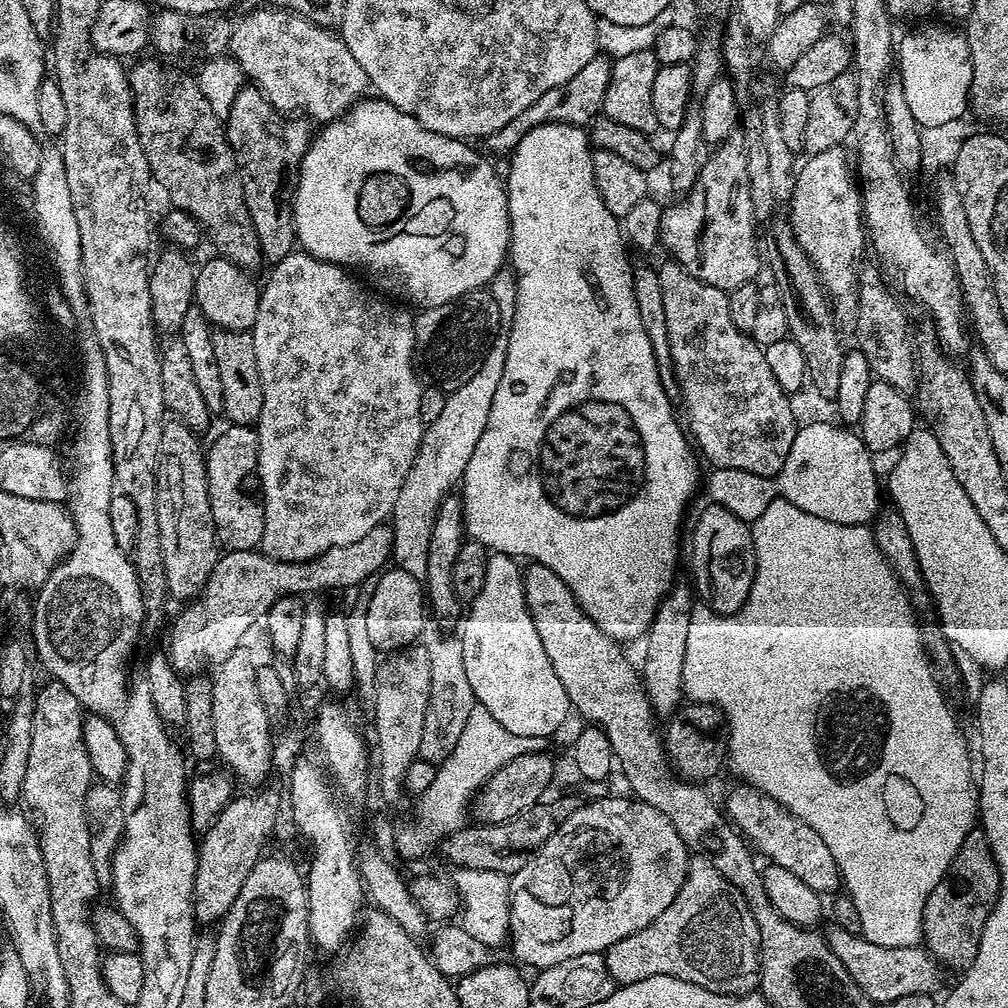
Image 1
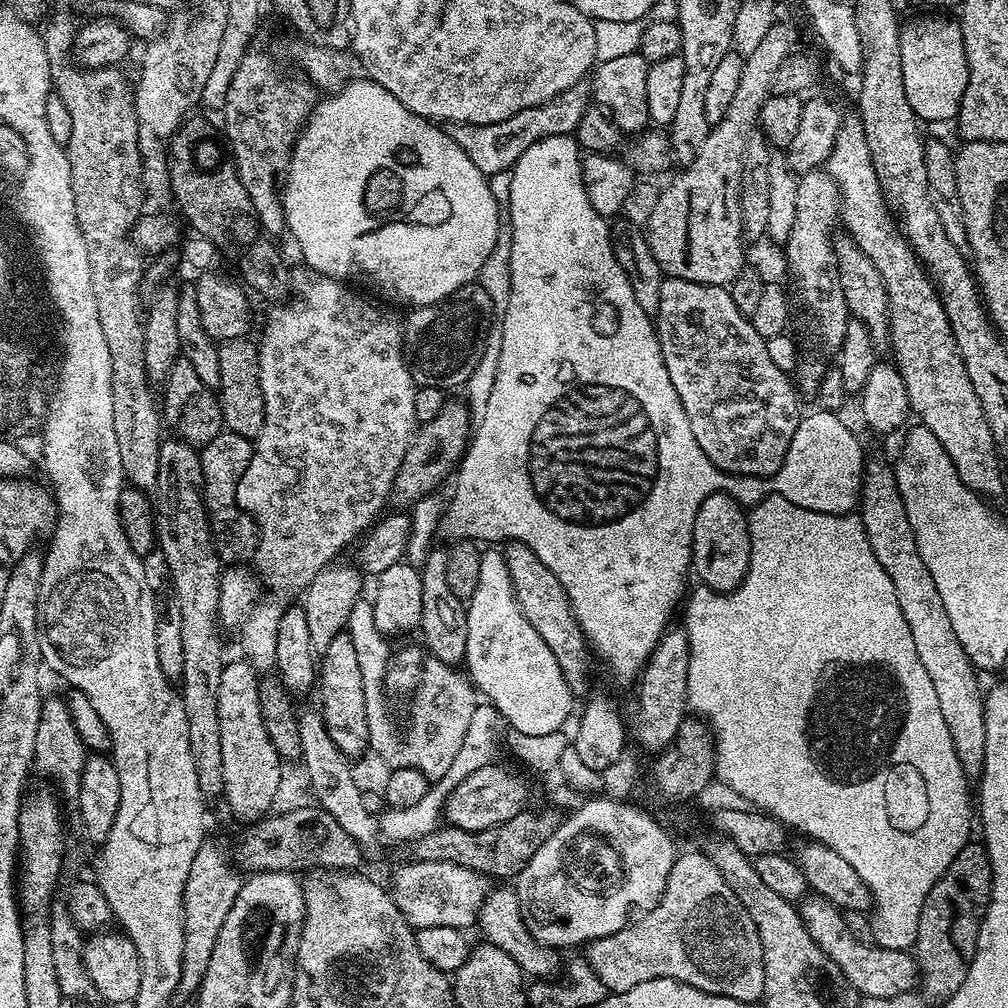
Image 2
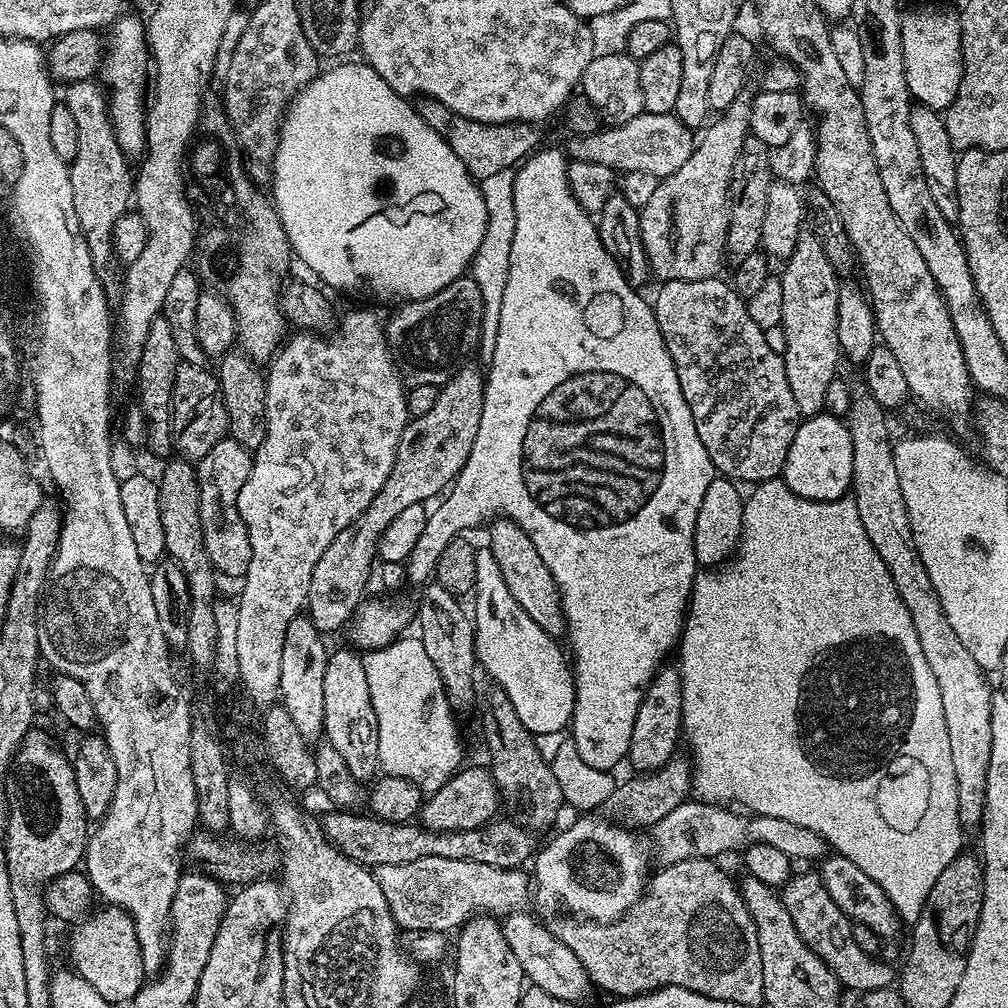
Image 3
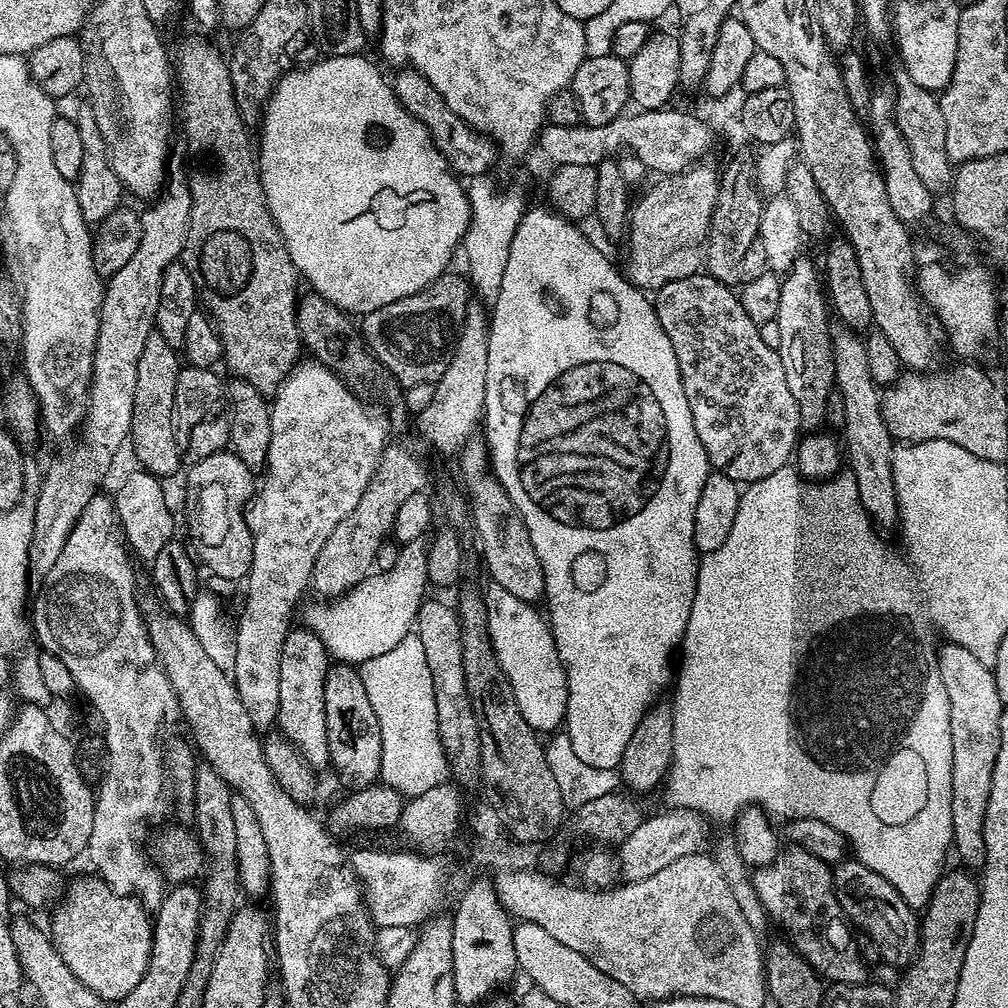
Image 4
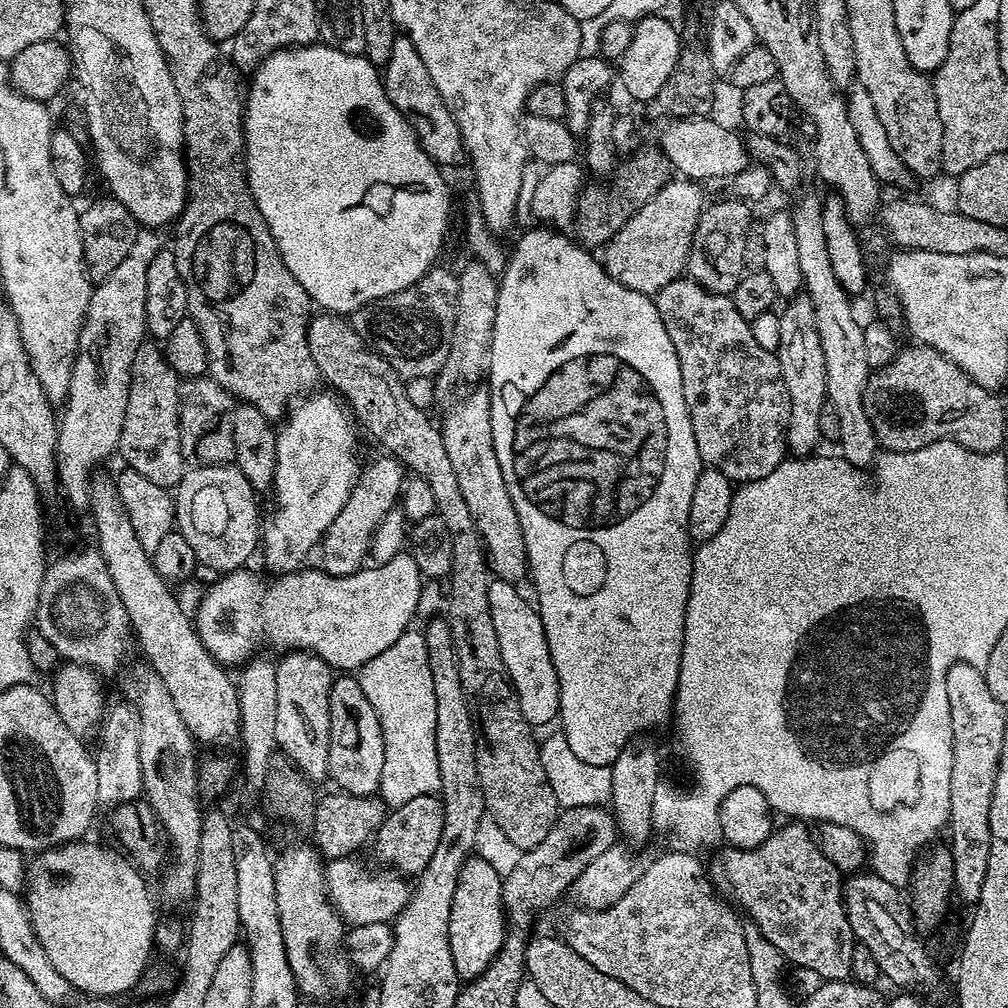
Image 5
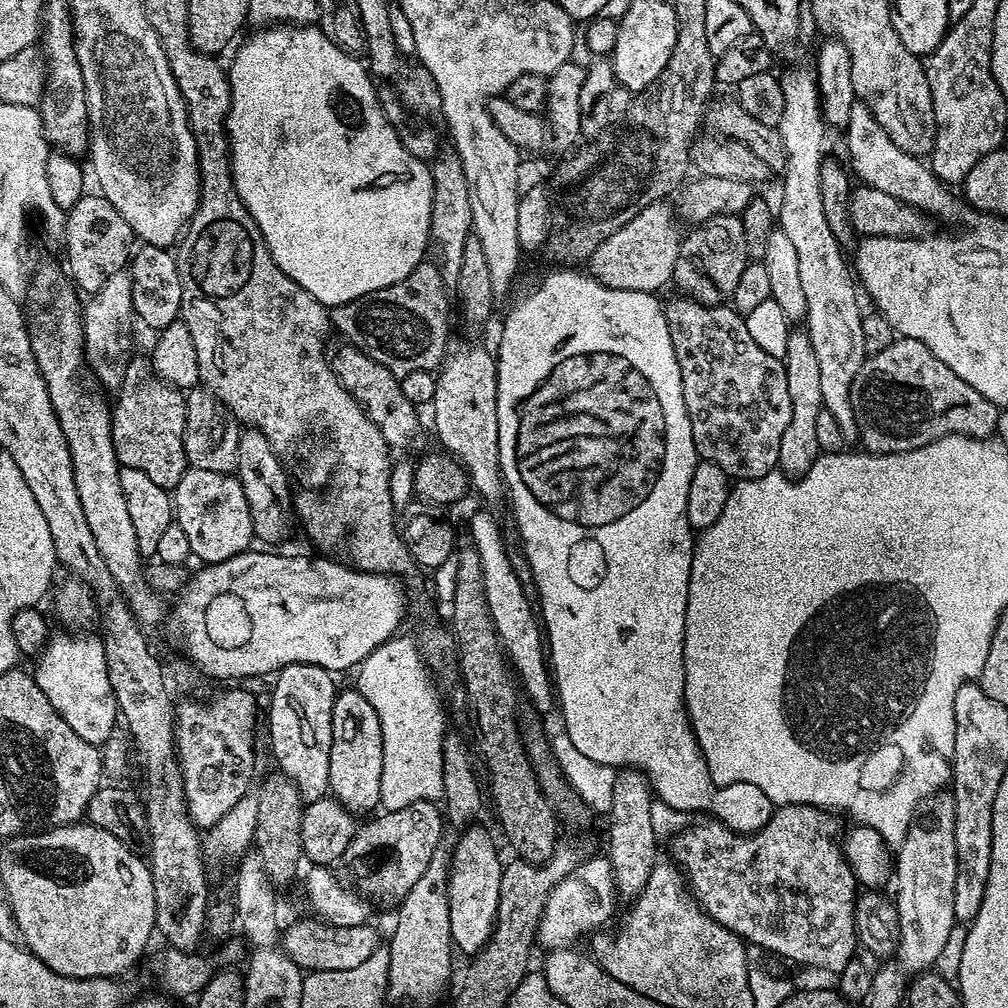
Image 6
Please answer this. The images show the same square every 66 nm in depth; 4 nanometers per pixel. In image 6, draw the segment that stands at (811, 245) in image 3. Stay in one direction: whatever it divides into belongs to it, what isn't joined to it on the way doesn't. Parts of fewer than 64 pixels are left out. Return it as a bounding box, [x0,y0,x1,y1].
[778,331,824,478]

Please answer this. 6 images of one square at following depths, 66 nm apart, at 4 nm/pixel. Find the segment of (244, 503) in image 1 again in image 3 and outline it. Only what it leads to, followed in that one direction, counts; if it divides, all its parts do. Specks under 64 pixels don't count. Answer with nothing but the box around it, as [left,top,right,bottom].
[195,438,253,578]

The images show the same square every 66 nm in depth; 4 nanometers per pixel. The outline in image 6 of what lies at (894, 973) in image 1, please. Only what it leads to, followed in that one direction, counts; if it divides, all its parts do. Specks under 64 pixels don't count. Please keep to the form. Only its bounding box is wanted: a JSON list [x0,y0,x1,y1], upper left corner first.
[670,804,858,974]

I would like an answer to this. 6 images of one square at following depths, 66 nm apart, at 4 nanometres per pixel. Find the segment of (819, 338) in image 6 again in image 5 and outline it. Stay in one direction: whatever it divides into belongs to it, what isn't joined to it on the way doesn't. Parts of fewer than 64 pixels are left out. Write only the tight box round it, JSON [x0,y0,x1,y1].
[790,195,878,470]

